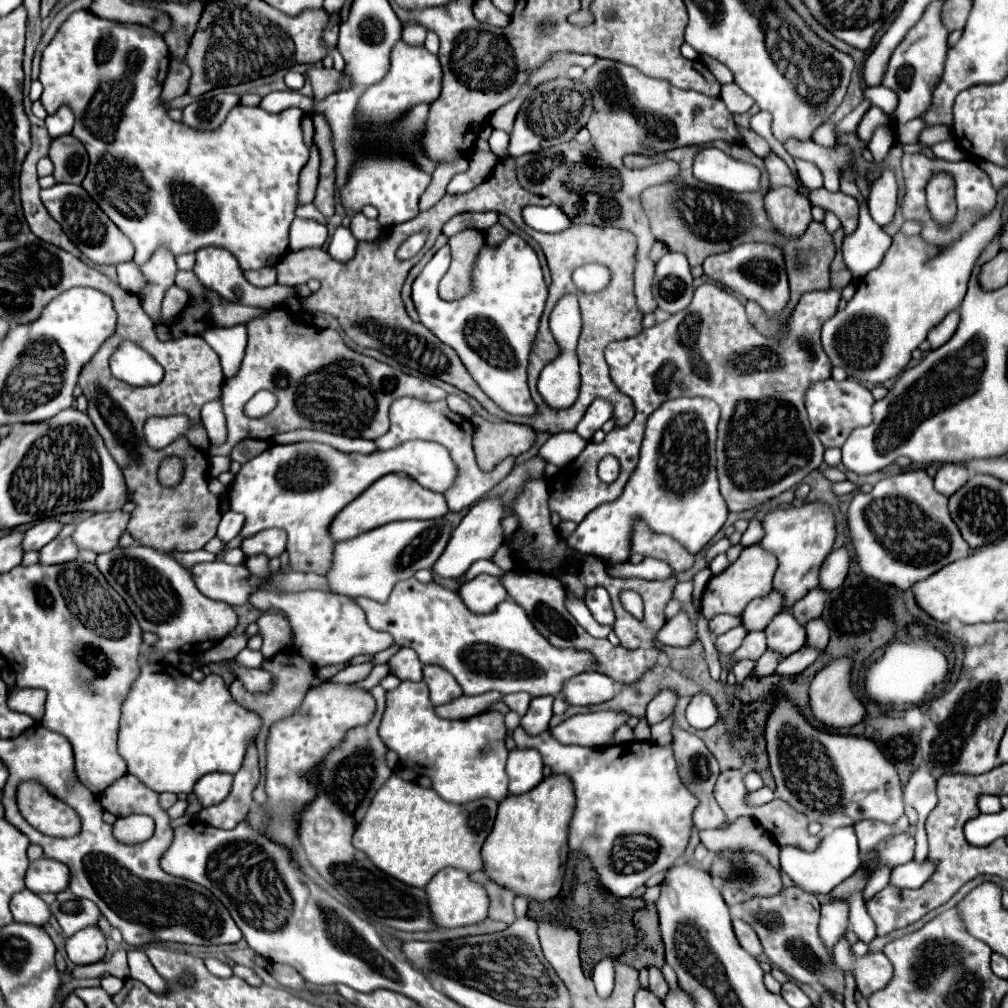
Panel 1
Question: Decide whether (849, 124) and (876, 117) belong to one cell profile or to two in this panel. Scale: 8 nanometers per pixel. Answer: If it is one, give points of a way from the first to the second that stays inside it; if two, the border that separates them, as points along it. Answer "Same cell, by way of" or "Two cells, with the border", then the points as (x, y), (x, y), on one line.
Two cells, with the border (855, 132), (858, 129), (858, 126), (860, 125), (862, 118), (865, 116), (865, 113), (868, 112), (868, 110), (873, 106)

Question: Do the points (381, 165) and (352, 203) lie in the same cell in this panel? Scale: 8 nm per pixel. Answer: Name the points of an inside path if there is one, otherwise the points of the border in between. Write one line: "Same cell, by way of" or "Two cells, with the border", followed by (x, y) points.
Same cell, by way of (369, 187)

